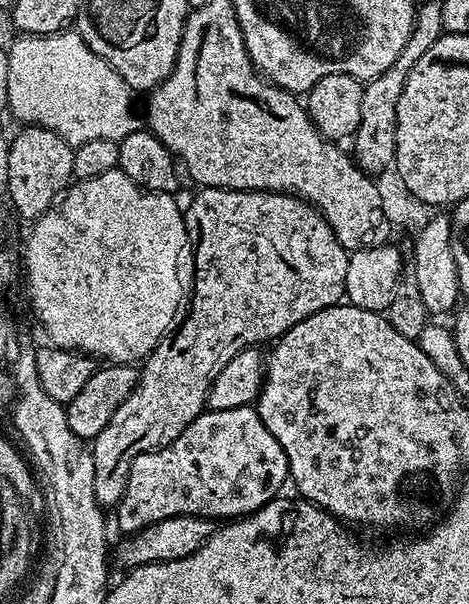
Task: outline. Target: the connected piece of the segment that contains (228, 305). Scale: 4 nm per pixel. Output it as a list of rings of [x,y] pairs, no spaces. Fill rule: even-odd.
[[[202,187],[194,195],[195,197],[190,201],[190,206],[187,204],[184,209],[186,228],[194,240],[192,245],[194,283],[188,312],[181,318],[180,324],[173,330],[172,336],[167,335],[146,356],[145,361],[141,362],[136,387],[128,395],[128,399],[124,399],[124,403],[120,403],[120,407],[116,407],[116,415],[112,415],[112,419],[108,419],[108,427],[104,427],[104,431],[100,431],[100,435],[93,438],[92,441],[94,470],[96,471],[96,479],[94,480],[96,499],[103,507],[117,506],[118,500],[124,495],[124,487],[130,474],[130,465],[138,456],[142,453],[151,453],[153,449],[159,449],[162,445],[172,444],[184,431],[184,427],[191,425],[202,414],[206,409],[206,396],[216,379],[216,375],[220,375],[220,371],[224,371],[224,367],[227,365],[228,359],[232,359],[232,355],[251,347],[261,346],[261,341],[273,342],[289,331],[296,323],[308,319],[308,315],[316,315],[320,311],[324,311],[324,307],[339,304],[346,295],[346,276],[348,275],[350,253],[338,242],[332,227],[328,227],[328,223],[322,218],[322,212],[315,209],[307,201],[295,197],[293,193],[264,193],[244,189],[207,189]]]

